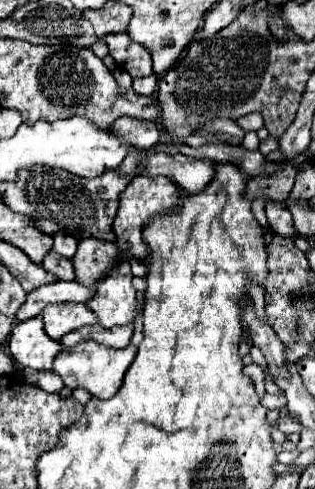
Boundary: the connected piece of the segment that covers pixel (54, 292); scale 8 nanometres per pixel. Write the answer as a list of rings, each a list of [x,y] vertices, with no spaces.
[[[51,282],[47,286],[41,286],[27,294],[27,300],[17,310],[17,320],[29,320],[43,312],[47,304],[55,302],[87,302],[91,296],[95,296],[95,290],[85,288],[79,282]]]

